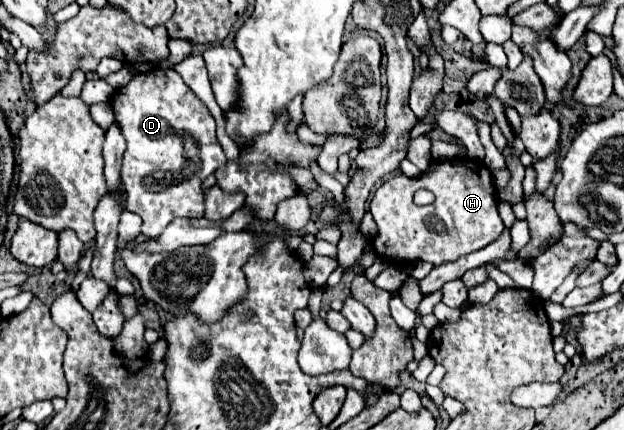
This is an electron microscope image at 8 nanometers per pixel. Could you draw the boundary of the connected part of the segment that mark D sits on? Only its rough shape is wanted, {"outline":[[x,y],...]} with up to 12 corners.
{"outline":[[173,68],[113,96],[125,208],[157,238],[227,162]]}

